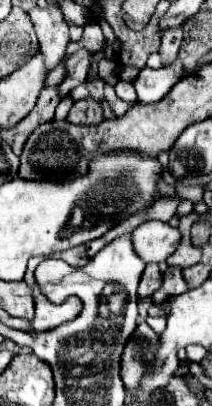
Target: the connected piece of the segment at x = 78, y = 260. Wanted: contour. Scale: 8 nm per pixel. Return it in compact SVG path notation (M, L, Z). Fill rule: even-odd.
M77 245L73 249L67 249L67 251L59 251L51 257L61 257L63 261L67 261L69 265L87 265L89 263L89 257L85 253L85 245Z

